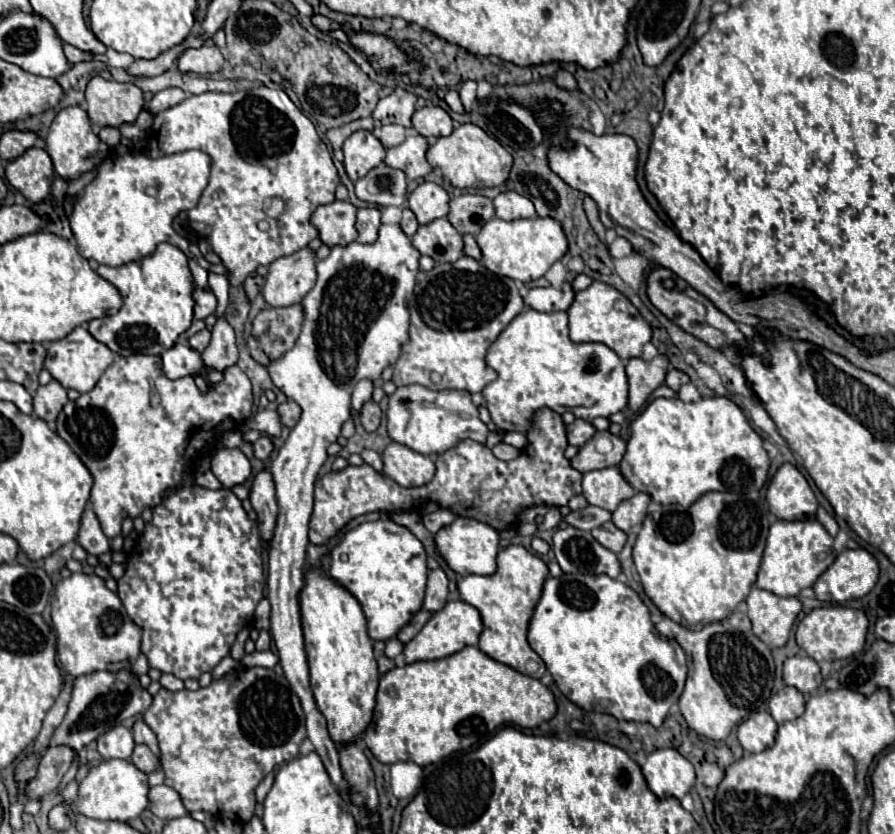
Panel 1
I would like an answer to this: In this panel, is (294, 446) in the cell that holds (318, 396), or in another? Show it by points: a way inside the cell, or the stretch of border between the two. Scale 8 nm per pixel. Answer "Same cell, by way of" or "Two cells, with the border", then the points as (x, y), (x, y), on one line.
Same cell, by way of (309, 423)

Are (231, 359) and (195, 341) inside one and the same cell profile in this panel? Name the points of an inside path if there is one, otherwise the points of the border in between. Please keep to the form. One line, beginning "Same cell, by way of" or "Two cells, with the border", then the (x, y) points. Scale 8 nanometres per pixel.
Two cells, with the border (202, 353), (207, 348), (207, 345), (211, 342), (211, 330)

